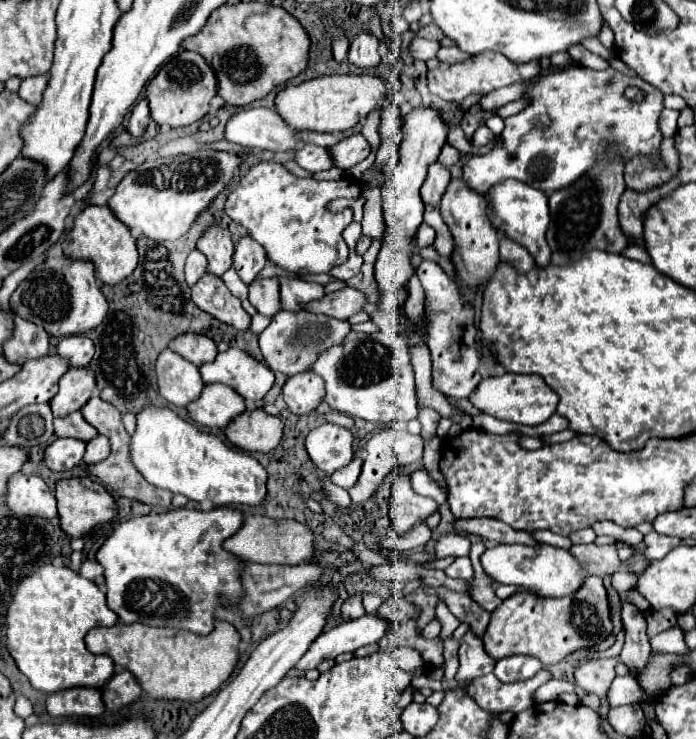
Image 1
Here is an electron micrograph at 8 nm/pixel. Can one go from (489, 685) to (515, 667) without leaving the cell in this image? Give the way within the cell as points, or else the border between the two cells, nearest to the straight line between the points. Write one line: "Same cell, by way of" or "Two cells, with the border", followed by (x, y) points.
Two cells, with the border (493, 673), (502, 682), (514, 683), (524, 680), (530, 680), (530, 678), (533, 678), (543, 667)

